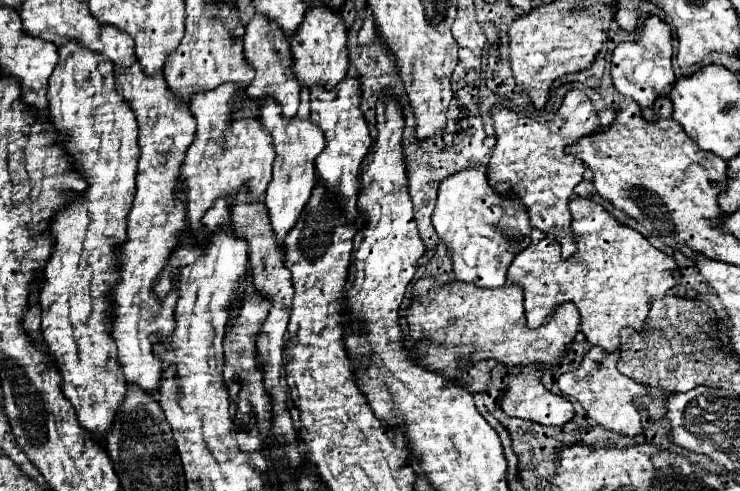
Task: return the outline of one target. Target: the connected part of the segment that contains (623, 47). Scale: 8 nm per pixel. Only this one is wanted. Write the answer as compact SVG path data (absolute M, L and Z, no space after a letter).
M655 15L647 19L647 25L645 25L639 41L621 43L613 51L613 59L611 59L613 85L615 85L615 89L619 93L623 93L625 97L631 97L641 107L641 111L647 117L647 121L655 121L657 119L655 111L651 109L655 99L667 97L671 93L671 87L677 81L677 77L673 73L673 67L671 67L671 55L673 55L671 29L669 29L667 23L663 23Z

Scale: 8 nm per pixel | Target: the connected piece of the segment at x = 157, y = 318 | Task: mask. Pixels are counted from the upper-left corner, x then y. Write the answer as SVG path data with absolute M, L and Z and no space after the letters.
M133 63L131 67L117 67L115 69L117 89L119 93L131 103L133 113L137 115L139 123L139 171L137 171L137 195L129 213L129 225L127 225L127 237L129 241L117 249L119 255L119 275L121 283L113 289L113 339L117 343L119 351L119 363L123 367L123 373L127 377L127 383L135 383L143 389L149 389L155 395L155 389L161 385L161 361L153 355L153 337L167 339L175 329L173 309L178 301L178 293L171 293L167 299L157 299L153 293L153 283L159 279L161 269L165 267L171 251L177 245L181 229L187 225L187 207L183 207L183 199L175 195L175 179L179 179L179 163L183 163L183 155L187 153L187 147L195 141L195 117L189 113L187 107L179 107L175 99L171 99L171 91L167 91L167 81L163 79L163 71L159 75L143 75L143 69L139 63Z

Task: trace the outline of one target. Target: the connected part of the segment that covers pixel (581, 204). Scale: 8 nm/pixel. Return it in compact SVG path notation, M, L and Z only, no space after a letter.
M575 197L569 203L573 215L571 231L579 241L579 253L573 259L561 257L561 247L548 237L537 245L529 245L511 263L507 277L521 285L525 291L525 315L529 327L541 327L547 323L547 315L553 315L557 305L571 301L580 313L580 330L591 345L599 345L605 351L619 347L619 331L623 327L643 329L647 313L655 297L663 297L673 289L681 271L673 257L655 249L641 233L617 223L601 205L591 199Z

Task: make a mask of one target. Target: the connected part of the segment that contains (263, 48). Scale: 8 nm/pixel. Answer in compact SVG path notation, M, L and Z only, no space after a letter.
M253 15L245 25L245 57L255 67L255 79L247 87L247 95L261 103L261 97L273 97L283 107L283 117L295 117L299 107L299 81L291 75L291 39L283 39L283 31L263 15Z

